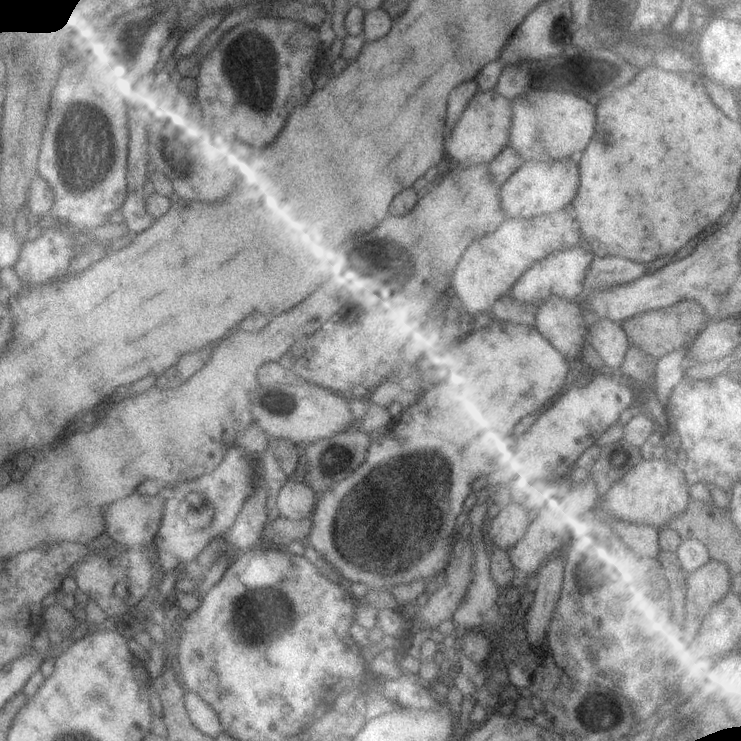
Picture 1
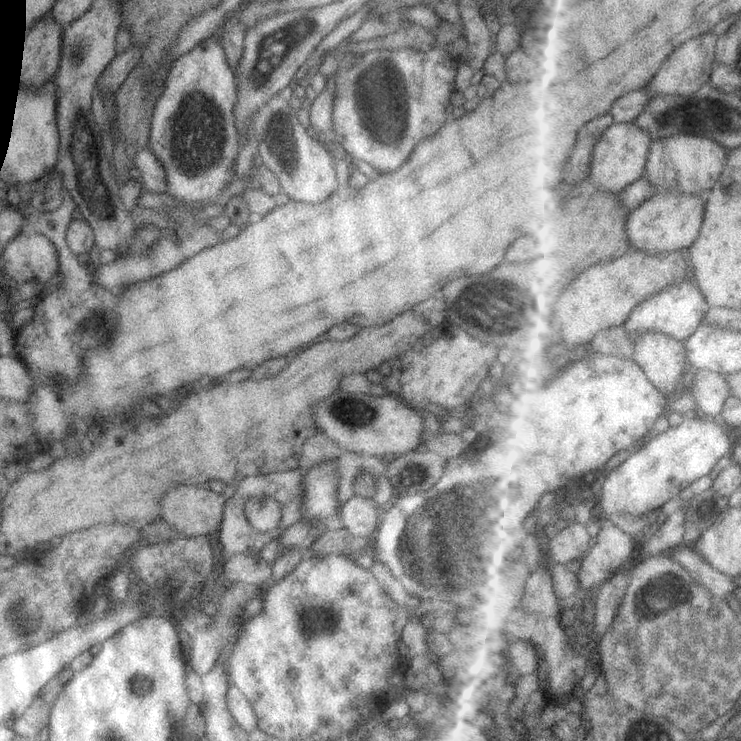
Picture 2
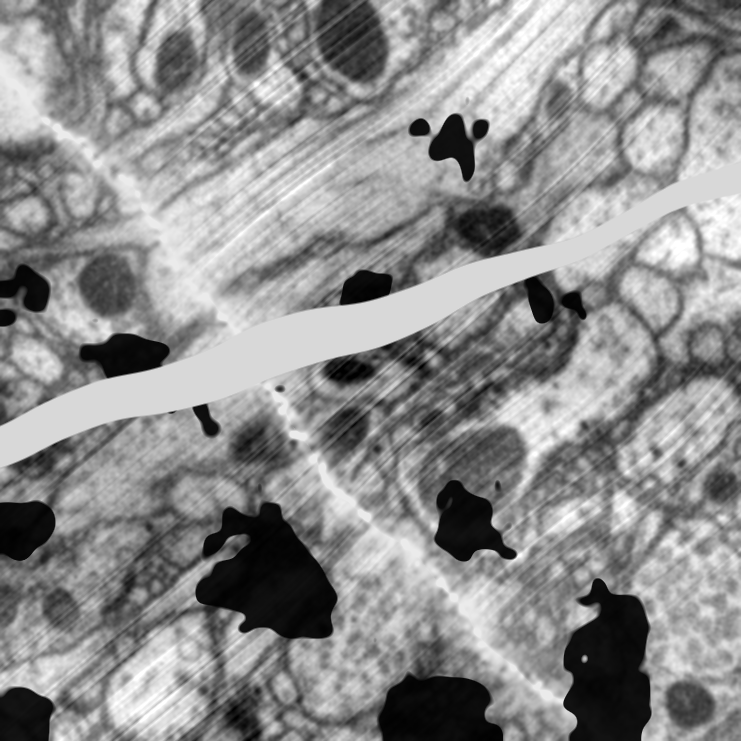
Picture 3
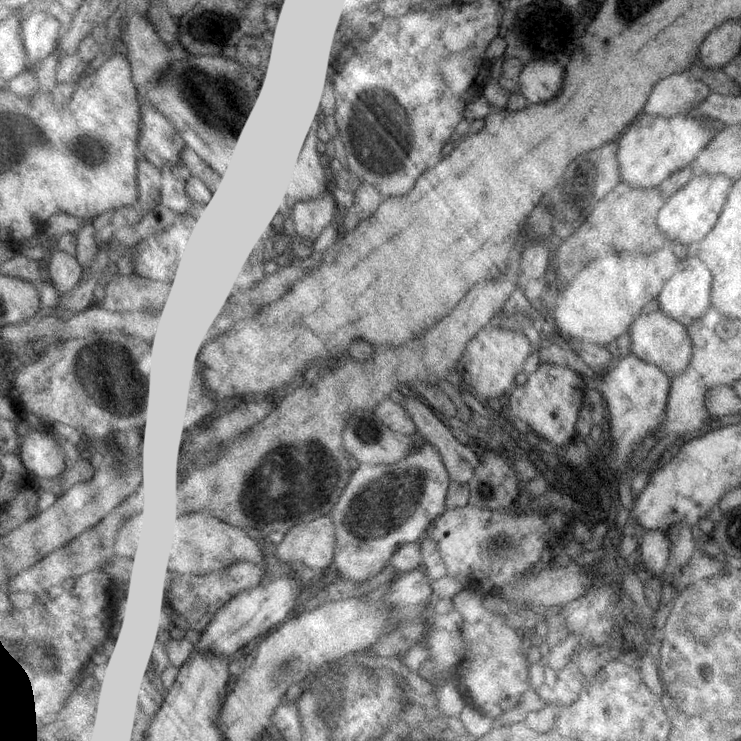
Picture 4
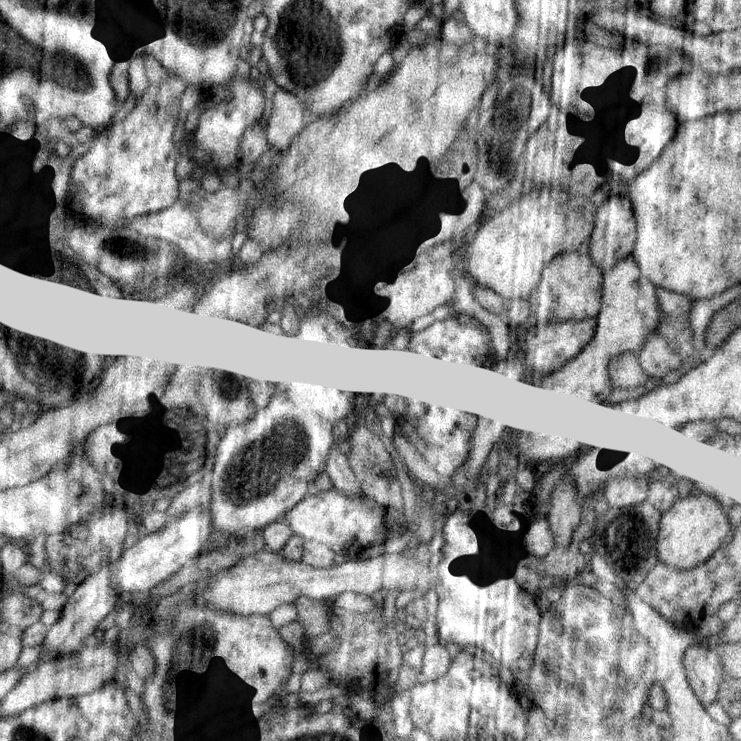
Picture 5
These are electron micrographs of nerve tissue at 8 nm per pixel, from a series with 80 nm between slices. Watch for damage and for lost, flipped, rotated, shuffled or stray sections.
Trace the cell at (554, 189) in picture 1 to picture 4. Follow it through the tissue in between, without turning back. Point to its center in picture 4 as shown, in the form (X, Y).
(689, 214)

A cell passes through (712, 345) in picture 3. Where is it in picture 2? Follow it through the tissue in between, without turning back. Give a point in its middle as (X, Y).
(710, 391)

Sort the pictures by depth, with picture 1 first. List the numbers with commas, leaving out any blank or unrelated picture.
1, 2, 3, 4, 5

